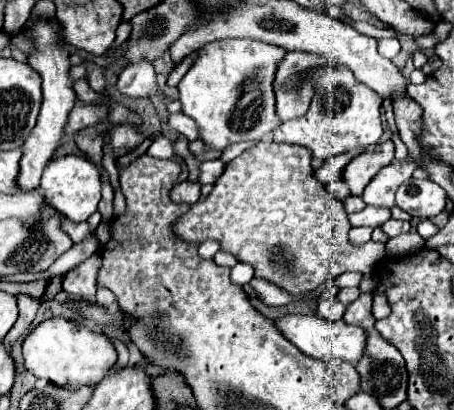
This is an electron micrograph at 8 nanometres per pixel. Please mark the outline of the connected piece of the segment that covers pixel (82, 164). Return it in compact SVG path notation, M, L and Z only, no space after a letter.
M66 155L66 157L54 157L50 165L46 165L40 193L50 201L50 205L62 213L70 221L86 221L98 207L100 201L100 171L84 157L78 155Z

